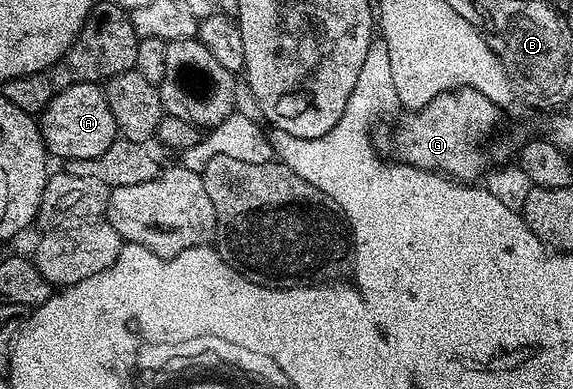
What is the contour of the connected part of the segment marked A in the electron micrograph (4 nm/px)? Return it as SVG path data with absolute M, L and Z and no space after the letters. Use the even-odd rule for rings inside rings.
M97 83L72 85L56 93L56 97L52 97L50 104L42 110L40 126L47 152L59 161L100 157L100 153L119 138L116 117L112 117L112 109L108 109L106 92Z

